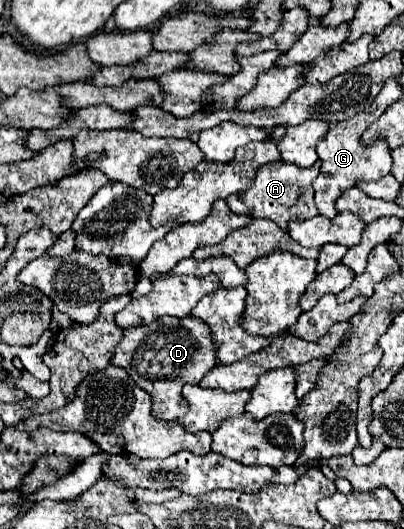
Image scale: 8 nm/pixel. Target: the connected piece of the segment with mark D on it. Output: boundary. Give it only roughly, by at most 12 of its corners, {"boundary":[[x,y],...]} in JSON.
{"boundary":[[203,320],[125,328],[109,364],[151,396],[159,420],[187,412],[183,384],[217,360]]}

